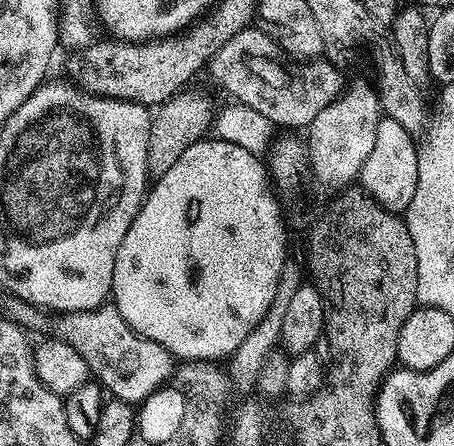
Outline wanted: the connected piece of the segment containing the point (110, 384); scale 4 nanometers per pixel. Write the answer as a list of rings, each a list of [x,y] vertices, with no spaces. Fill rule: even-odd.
[[[107,303],[98,309],[90,309],[87,313],[72,313],[61,318],[57,336],[66,341],[88,363],[93,380],[101,385],[103,390],[115,401],[141,403],[147,401],[153,393],[167,384],[166,381],[174,373],[175,358],[171,357],[160,343],[152,343],[146,337],[140,336],[120,315],[120,311],[112,303]]]

